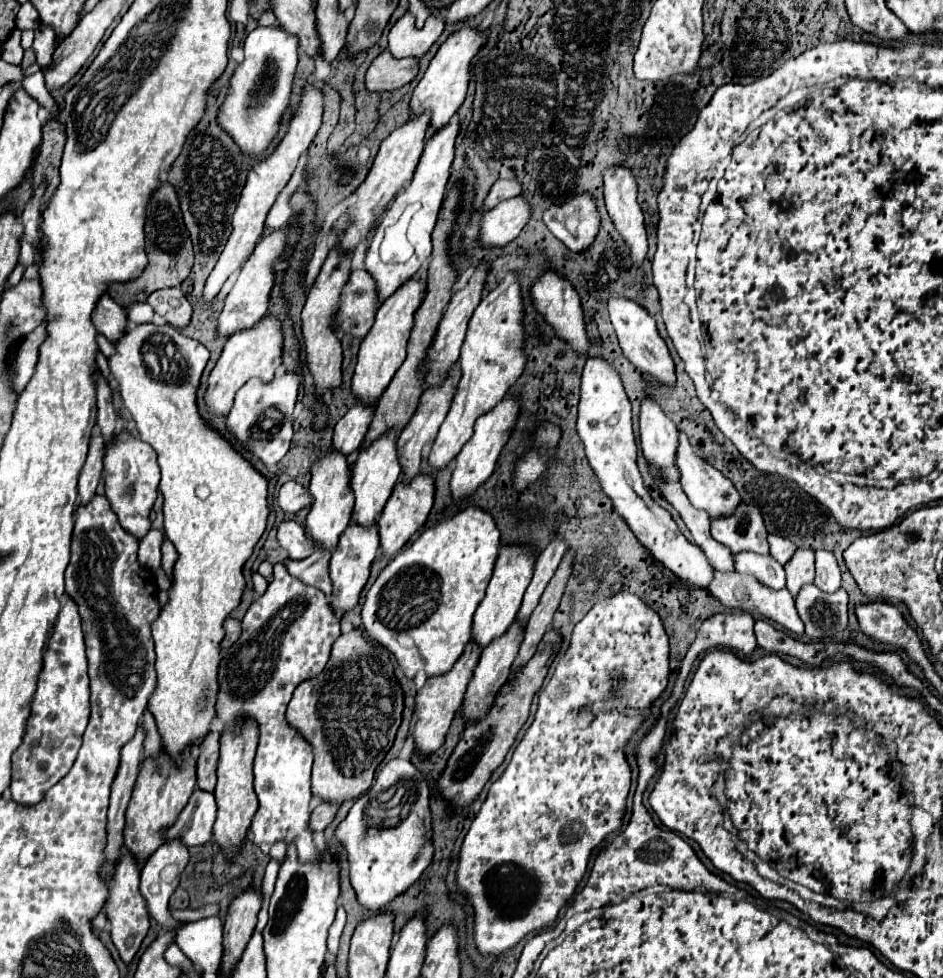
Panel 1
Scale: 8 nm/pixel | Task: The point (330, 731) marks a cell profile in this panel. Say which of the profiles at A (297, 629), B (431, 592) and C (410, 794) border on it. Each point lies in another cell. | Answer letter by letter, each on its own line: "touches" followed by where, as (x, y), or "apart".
A: touches (296, 730)
B: touches (376, 643)
C: touches (370, 785)

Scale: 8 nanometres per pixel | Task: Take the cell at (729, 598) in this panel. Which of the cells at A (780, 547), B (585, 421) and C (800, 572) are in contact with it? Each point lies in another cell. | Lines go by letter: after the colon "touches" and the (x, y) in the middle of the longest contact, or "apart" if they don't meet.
A: apart
B: touches (710, 581)
C: touches (790, 592)

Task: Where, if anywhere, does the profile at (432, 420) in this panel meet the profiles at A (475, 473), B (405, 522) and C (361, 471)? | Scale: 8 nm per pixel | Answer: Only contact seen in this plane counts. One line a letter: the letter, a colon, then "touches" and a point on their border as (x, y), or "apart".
A: apart
B: touches (410, 479)
C: touches (397, 456)

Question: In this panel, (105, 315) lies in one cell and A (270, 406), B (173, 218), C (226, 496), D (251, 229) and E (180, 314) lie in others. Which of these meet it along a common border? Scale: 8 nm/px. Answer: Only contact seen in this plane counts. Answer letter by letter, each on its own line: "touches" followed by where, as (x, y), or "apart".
A: apart
B: touches (114, 300)
C: touches (121, 334)
D: apart
E: apart

